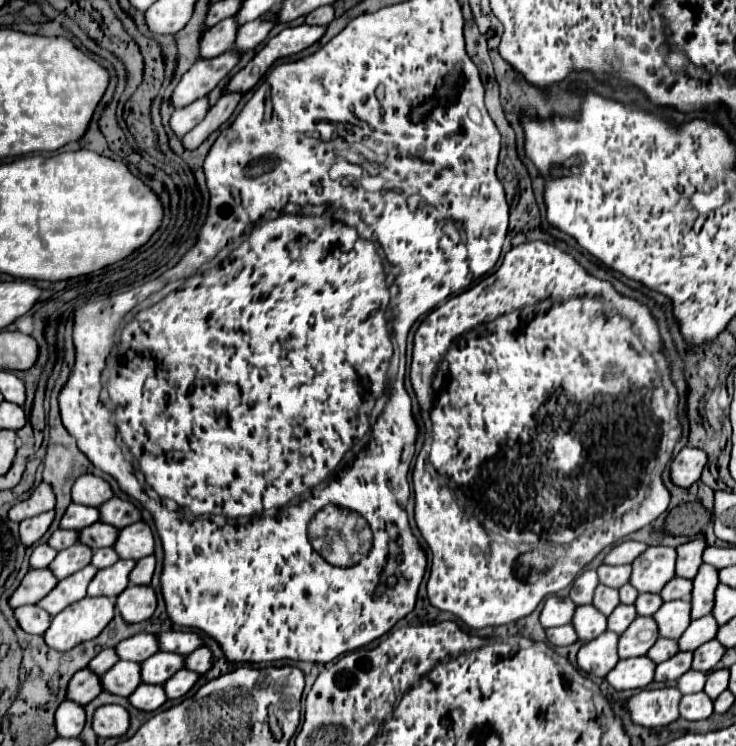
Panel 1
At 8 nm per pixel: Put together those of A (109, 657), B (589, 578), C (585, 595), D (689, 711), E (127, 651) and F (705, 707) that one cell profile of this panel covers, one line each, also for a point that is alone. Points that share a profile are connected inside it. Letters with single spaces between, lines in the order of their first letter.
A
B C
D F
E

